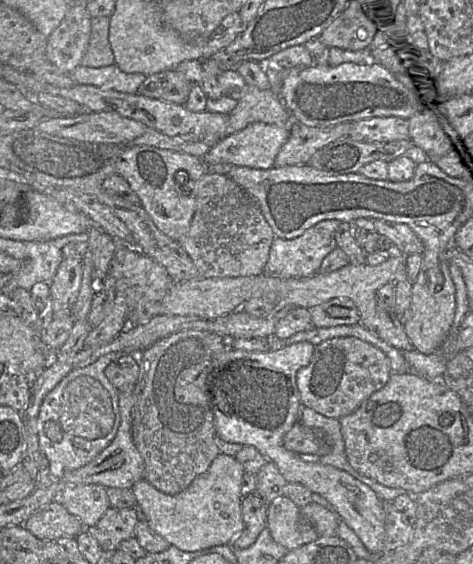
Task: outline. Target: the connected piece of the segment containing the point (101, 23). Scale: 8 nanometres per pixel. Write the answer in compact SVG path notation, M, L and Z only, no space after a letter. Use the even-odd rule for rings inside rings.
M96 17L91 23L89 45L81 60L81 66L101 68L115 65L112 47L109 41L110 18Z

